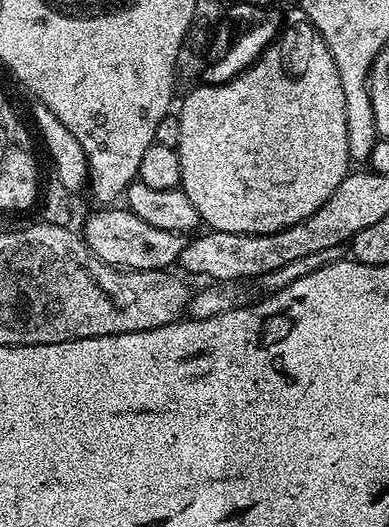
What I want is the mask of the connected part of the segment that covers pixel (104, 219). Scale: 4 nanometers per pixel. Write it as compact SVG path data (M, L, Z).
M102 207L97 211L99 213L92 214L86 221L84 240L86 246L104 263L116 265L119 269L163 271L178 265L178 256L180 251L184 251L187 242L183 234L152 227L152 223L144 223L144 219L125 207Z

